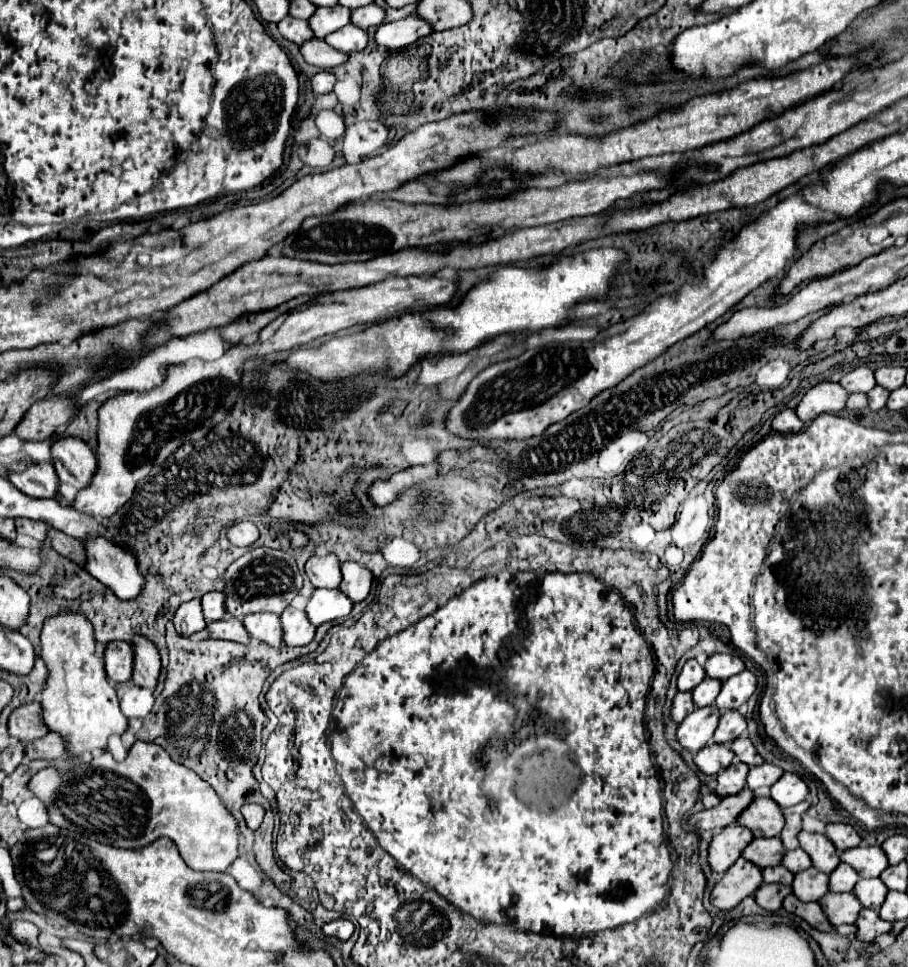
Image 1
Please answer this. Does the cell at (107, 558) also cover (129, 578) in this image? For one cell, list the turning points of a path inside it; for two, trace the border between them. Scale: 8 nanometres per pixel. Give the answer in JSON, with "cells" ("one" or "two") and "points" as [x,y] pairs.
{"cells":"one","points":[[121,582]]}

